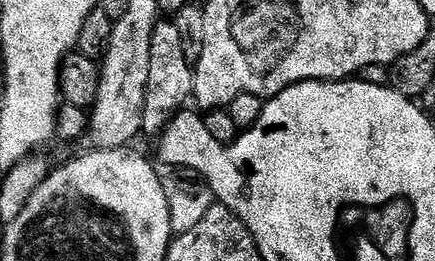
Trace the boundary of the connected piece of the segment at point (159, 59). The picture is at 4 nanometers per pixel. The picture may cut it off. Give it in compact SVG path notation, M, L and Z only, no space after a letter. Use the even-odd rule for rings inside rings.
M161 20L155 25L153 44L149 44L149 84L145 88L142 133L158 136L166 130L175 115L192 101L195 92L195 71L185 58L185 47L181 42L174 21Z

